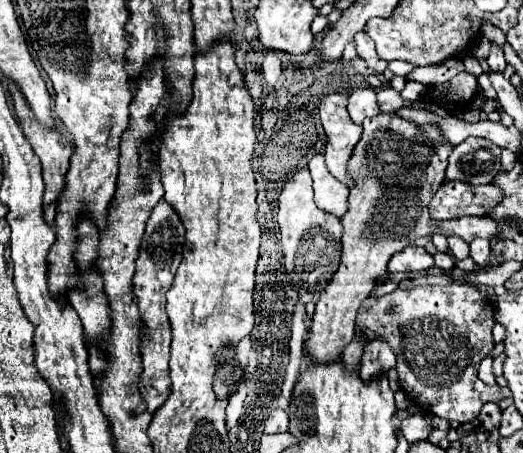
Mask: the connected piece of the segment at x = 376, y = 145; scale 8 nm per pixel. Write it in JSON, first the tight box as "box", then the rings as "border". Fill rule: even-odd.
{"box":[305,112,453,362],"border":[[[381,112],[379,116],[363,122],[363,136],[349,160],[349,174],[353,176],[353,180],[357,180],[357,186],[351,188],[349,210],[341,218],[343,222],[341,266],[335,272],[333,280],[327,284],[327,288],[321,292],[309,334],[305,336],[305,354],[309,354],[313,360],[333,362],[341,356],[343,348],[351,342],[355,334],[357,310],[361,302],[369,298],[369,294],[377,288],[379,278],[387,274],[389,258],[395,252],[407,248],[409,242],[421,236],[433,234],[433,228],[441,224],[429,216],[429,202],[433,198],[433,192],[437,192],[437,188],[445,180],[445,168],[447,168],[447,158],[451,150],[453,150],[453,144],[447,142],[441,130],[433,124],[419,126],[411,120],[397,116],[395,112],[391,114]]]}

